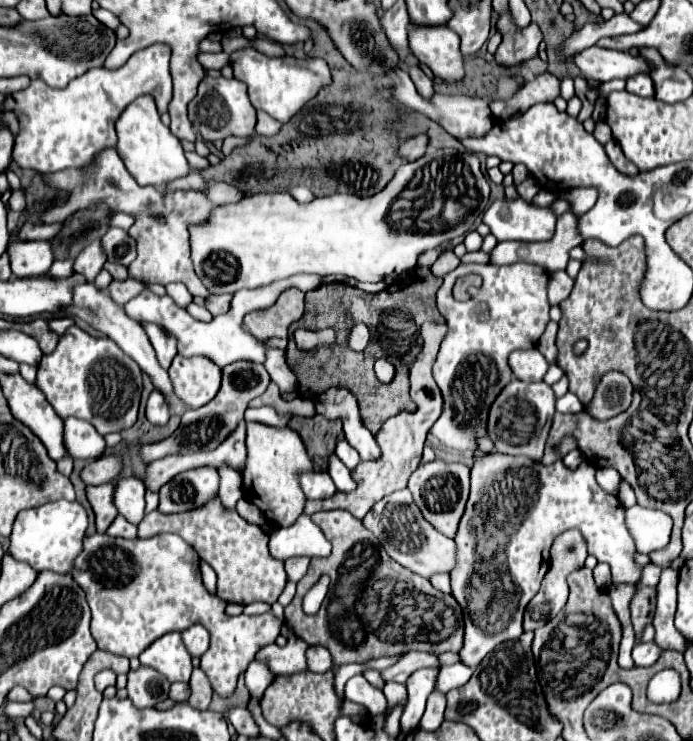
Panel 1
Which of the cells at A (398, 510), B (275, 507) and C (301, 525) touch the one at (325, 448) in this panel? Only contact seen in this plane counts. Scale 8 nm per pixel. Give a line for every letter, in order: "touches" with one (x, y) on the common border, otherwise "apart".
A: apart
B: touches (302, 444)
C: apart

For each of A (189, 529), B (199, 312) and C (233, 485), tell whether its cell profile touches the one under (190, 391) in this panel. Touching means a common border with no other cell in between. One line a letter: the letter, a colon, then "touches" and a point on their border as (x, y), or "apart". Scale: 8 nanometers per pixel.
A: apart
B: apart
C: apart

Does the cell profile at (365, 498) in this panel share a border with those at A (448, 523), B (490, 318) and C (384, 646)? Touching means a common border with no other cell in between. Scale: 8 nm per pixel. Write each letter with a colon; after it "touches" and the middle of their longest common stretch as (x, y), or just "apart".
A: touches (410, 474)
B: touches (436, 381)
C: touches (338, 509)

